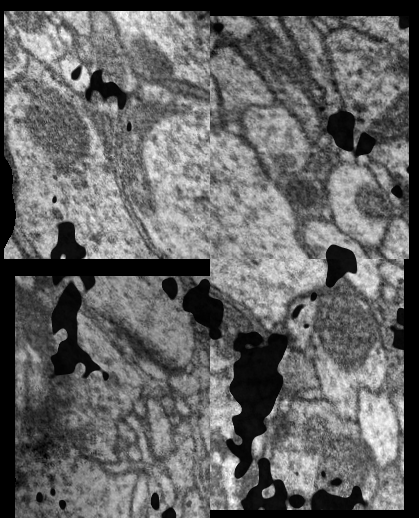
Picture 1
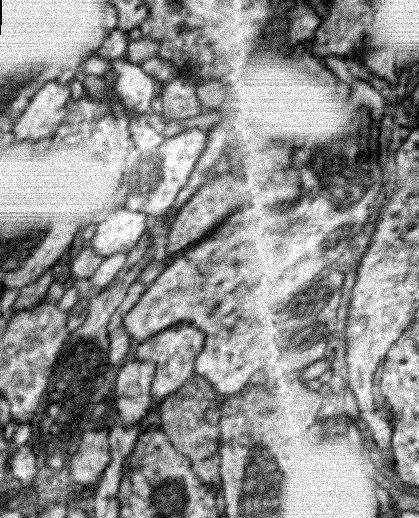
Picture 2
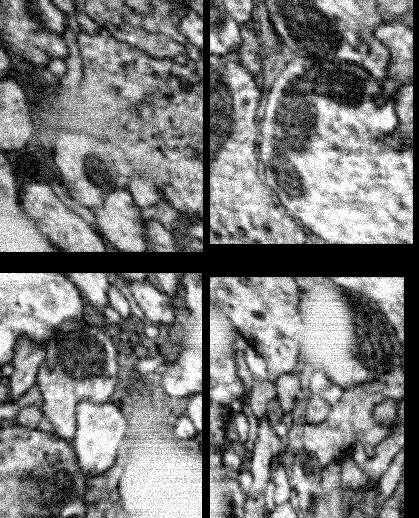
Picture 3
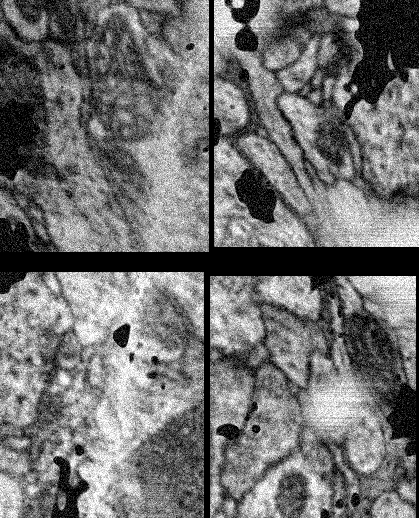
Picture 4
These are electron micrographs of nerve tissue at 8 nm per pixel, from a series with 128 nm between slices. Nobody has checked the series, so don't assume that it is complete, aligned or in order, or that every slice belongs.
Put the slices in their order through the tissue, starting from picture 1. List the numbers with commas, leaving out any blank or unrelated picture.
1, 3, 4, 2

